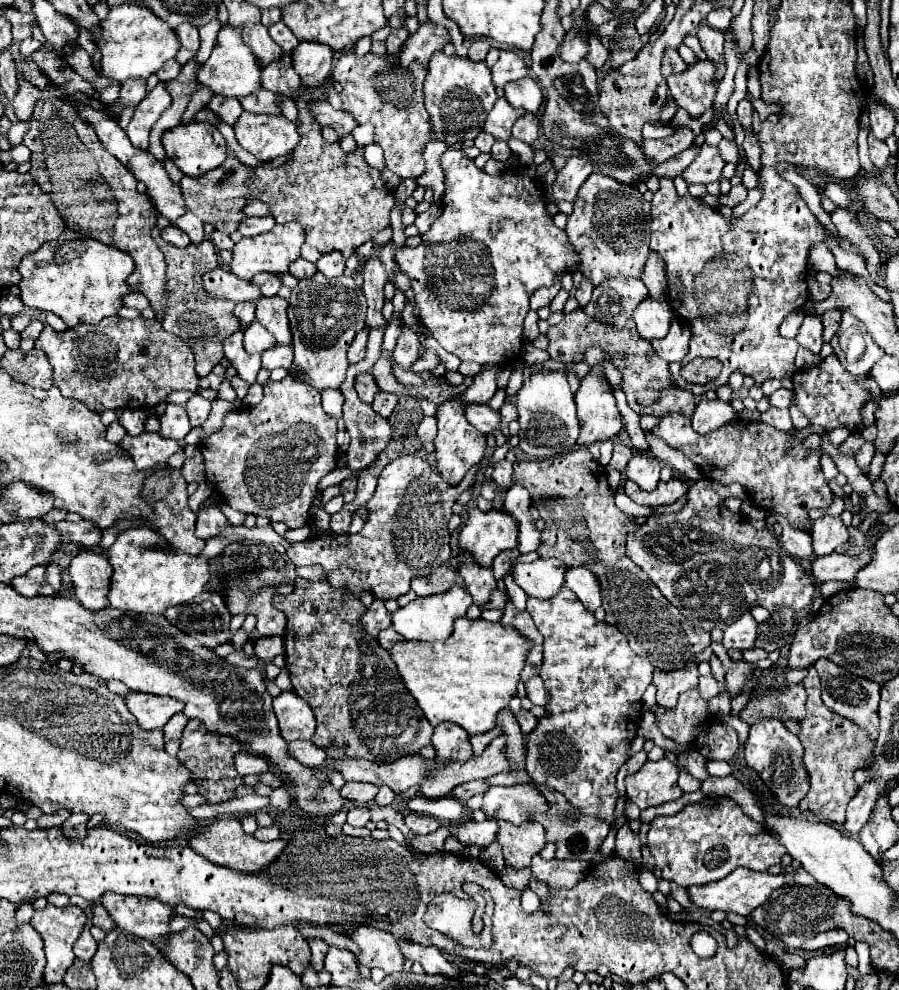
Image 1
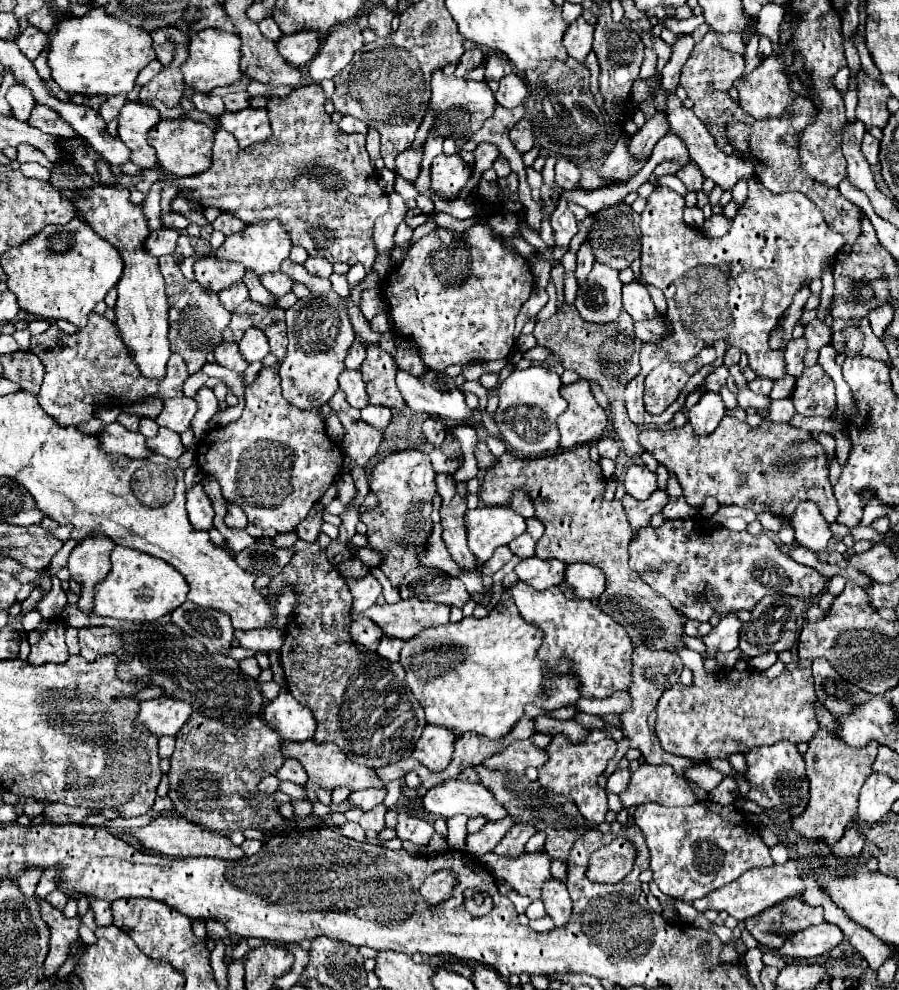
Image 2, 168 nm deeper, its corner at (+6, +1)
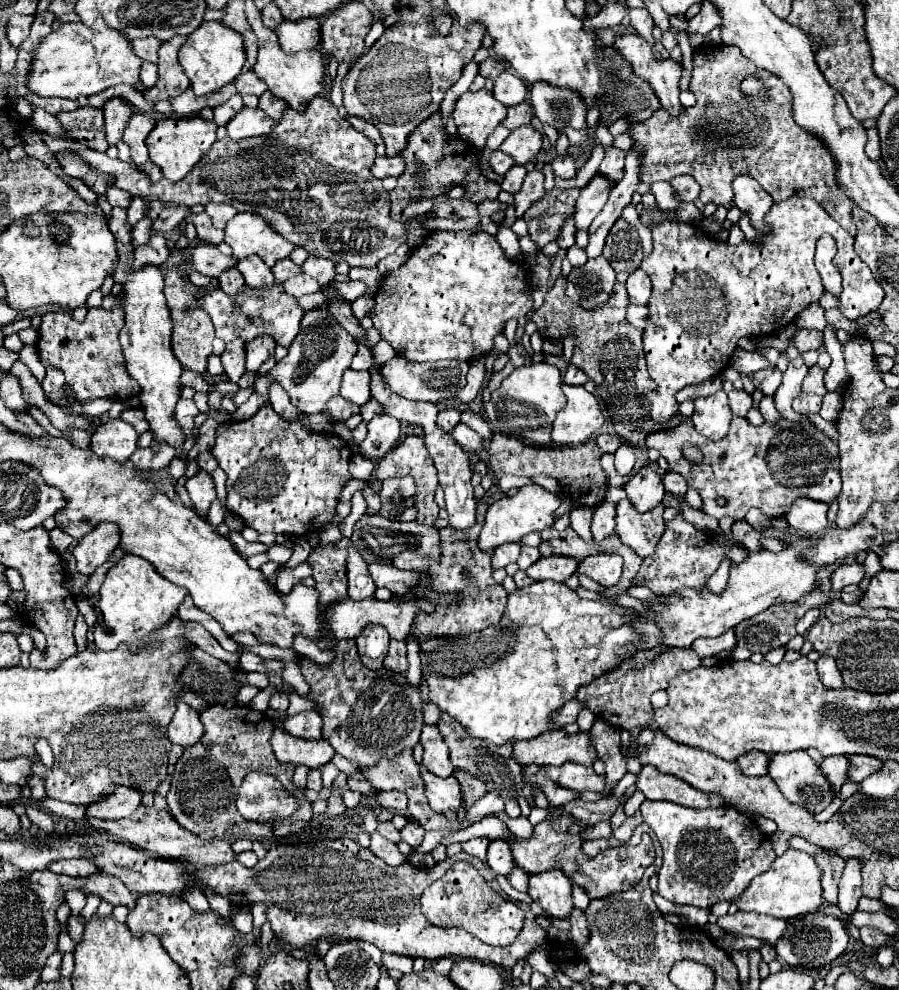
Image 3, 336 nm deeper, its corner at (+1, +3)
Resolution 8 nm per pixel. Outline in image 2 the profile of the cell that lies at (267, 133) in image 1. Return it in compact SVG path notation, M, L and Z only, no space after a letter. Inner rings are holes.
M247 107L245 111L223 113L219 121L221 121L221 129L231 133L241 147L249 147L253 143L265 141L271 135L267 109Z

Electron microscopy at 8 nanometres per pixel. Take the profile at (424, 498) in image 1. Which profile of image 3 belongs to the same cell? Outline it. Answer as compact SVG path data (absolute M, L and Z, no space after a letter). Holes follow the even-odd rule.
M406 437L398 447L394 447L386 457L380 459L378 469L376 469L376 479L384 481L390 477L406 477L410 475L414 479L416 485L416 493L414 493L414 507L416 507L416 523L420 525L434 525L438 519L438 505L434 503L434 491L438 487L438 477L436 477L436 469L432 463L432 457L428 453L428 449L424 447L424 441L420 437Z

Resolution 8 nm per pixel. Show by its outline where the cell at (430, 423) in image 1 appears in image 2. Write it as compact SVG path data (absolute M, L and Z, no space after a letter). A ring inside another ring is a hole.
M427 419L423 423L423 433L425 433L427 441L431 441L435 447L441 447L441 443L445 441L445 435L447 435L447 425L443 421Z

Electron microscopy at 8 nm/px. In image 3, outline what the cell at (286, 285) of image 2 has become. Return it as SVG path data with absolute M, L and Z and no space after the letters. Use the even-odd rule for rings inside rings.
M304 273L286 279L286 281L282 283L282 287L286 289L286 293L290 293L290 295L296 297L296 299L302 297L302 295L306 295L306 293L316 293L316 291L320 289L318 281L314 281L312 277L306 277Z

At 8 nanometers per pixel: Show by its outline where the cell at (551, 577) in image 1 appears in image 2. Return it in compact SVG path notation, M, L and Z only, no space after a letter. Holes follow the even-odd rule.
M529 557L515 567L515 573L523 583L531 585L533 589L549 589L563 581L565 563L559 559L543 561L539 557Z

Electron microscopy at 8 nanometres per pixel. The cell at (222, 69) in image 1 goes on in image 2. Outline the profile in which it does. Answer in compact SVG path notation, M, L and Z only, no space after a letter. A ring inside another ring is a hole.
M203 29L189 37L189 57L181 65L181 73L185 83L199 93L209 93L215 87L231 85L241 79L241 39L235 33L227 33L221 29Z

